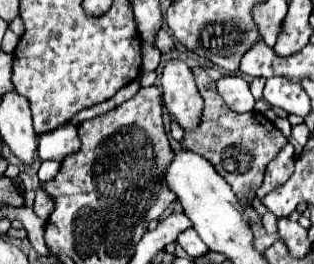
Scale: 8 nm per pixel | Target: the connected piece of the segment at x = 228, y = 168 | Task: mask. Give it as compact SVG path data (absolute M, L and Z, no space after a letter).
M194 68L196 74L196 86L200 90L200 96L204 98L204 112L194 130L186 130L184 138L178 142L180 148L188 148L192 152L202 154L216 172L232 186L236 198L246 208L256 196L256 190L262 184L264 170L268 162L280 152L280 148L286 144L286 136L272 126L272 122L260 114L236 114L232 112L224 100L218 96L214 88L214 80L206 76L204 68Z

